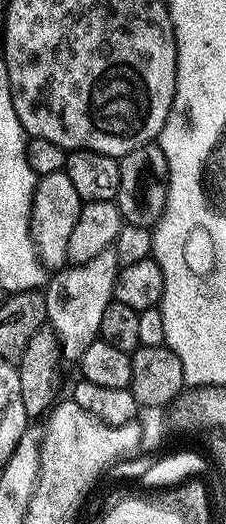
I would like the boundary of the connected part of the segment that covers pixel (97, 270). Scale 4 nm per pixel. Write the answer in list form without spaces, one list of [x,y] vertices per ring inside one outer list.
[[[109,249],[85,263],[65,266],[49,278],[44,291],[48,310],[47,322],[59,338],[60,350],[65,360],[78,361],[82,353],[86,353],[86,345],[98,338],[102,313],[106,305],[114,302],[114,281],[120,268],[115,250]]]

